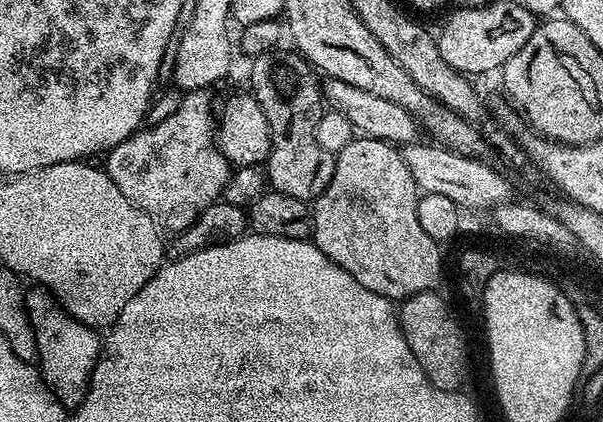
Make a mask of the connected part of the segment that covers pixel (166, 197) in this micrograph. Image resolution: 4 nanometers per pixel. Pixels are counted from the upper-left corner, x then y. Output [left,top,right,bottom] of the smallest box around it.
[105,90,233,231]

